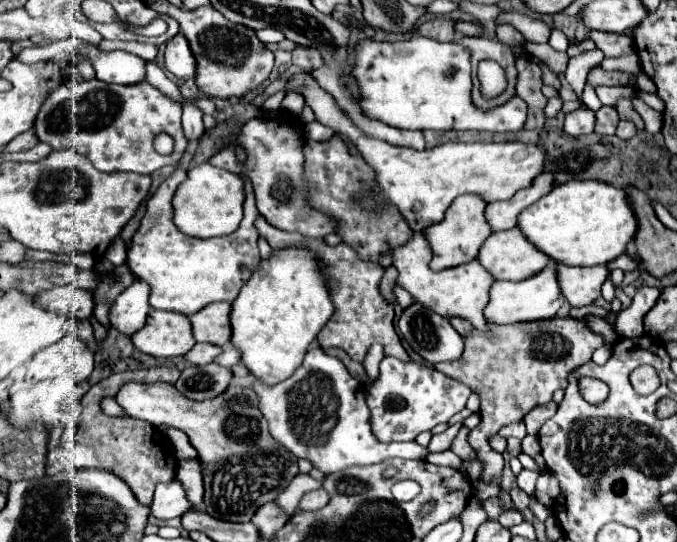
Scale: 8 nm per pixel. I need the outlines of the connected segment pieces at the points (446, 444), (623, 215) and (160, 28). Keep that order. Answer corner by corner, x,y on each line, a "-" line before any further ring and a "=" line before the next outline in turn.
452,425
452,427
448,427
444,433
434,435
432,441
430,441
430,445
428,445
428,451
430,451
430,453
436,453
436,451
446,451
446,449
450,449
452,439
456,437
458,429
460,429
460,425
=
568,181
524,209
518,227
530,243
564,265
606,265
620,257
638,231
636,215
624,189
606,181
=
156,18
147,26
134,27
134,25
130,25
130,29
132,29
134,33
138,33
138,35
157,36
165,33
168,26
166,26
166,22
164,20
157,20

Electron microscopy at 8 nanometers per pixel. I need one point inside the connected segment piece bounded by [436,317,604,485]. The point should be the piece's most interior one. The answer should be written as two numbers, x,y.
514,368

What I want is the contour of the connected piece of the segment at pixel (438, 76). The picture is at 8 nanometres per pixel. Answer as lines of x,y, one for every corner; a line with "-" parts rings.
414,33
410,41
378,43
360,41
356,47
354,77
360,83
362,109
368,117
380,119
398,129
474,129
488,132
517,132
524,127
528,105
514,97
502,107
480,111
472,105
470,55
460,43
440,43

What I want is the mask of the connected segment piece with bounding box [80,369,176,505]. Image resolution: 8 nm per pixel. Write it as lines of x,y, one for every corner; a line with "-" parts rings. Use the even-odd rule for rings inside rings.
143,369
113,373
93,385
82,399
84,419
80,419
80,421
82,421
84,431
88,431
88,439
92,439
92,443
96,443
96,463
100,463
100,469
114,471
118,477
122,477
130,485
130,489
134,491
136,499
142,505
150,505
152,495
154,495
154,487
158,483
168,483
168,481
174,479
174,475
176,475
176,457
164,457
164,443
166,441
164,441
164,435
154,425
150,425
146,421
132,419
132,417
110,419
100,409
102,398
114,398
118,389
124,383
130,383
130,381
146,383
144,376
145,370
-
156,445
158,445
158,449
156,449

